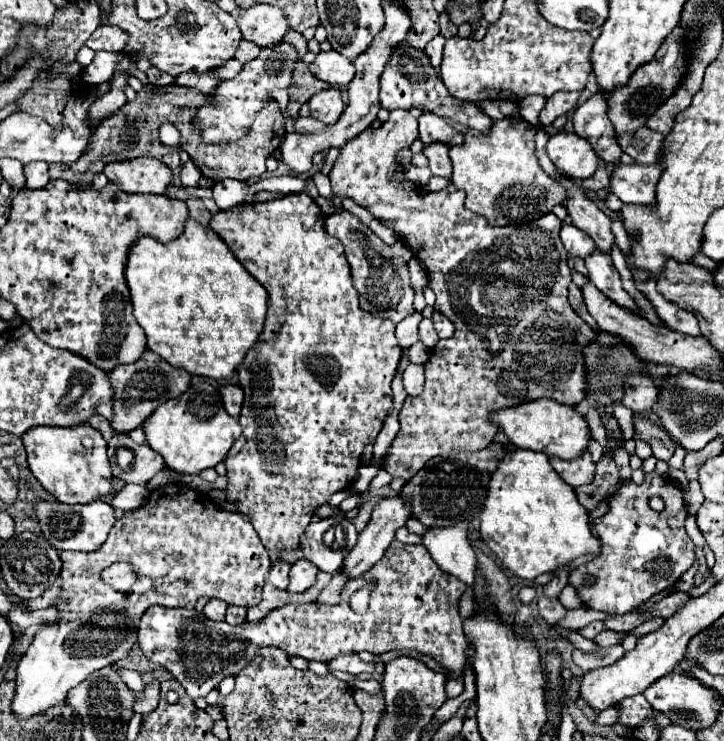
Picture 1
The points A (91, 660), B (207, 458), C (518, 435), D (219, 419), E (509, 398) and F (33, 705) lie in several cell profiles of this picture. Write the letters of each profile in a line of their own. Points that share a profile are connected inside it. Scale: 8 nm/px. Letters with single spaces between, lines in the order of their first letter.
A F
B D
C
E

